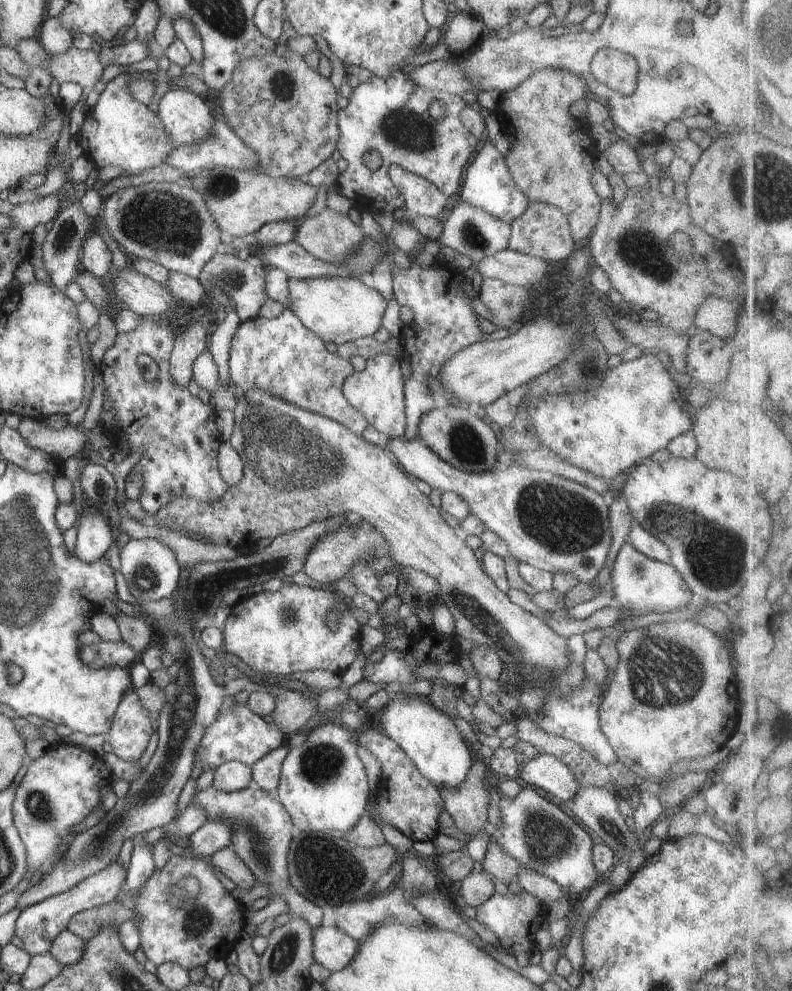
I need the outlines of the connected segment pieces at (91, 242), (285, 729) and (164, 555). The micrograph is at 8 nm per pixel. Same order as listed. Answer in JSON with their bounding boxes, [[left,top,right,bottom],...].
[[80,234,113,279],[271,690,318,736],[118,537,181,607]]

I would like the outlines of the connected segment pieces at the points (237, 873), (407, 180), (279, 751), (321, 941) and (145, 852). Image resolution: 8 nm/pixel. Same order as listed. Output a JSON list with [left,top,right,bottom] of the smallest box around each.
[[210,846,258,890],[389,164,448,219],[251,744,290,795],[312,924,360,973],[123,834,155,894]]

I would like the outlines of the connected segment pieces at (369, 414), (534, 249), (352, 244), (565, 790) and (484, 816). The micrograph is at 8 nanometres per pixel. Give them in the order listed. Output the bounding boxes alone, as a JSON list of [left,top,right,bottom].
[[342,354,406,438],[508,201,576,262],[294,208,365,266],[517,753,578,802],[439,758,497,851]]

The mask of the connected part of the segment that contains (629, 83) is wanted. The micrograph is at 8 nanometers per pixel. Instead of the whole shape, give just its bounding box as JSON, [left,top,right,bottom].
[591,49,638,96]

